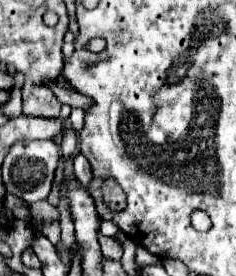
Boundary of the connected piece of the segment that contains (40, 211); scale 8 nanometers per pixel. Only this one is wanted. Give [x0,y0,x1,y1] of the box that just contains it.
[29,199,59,222]

